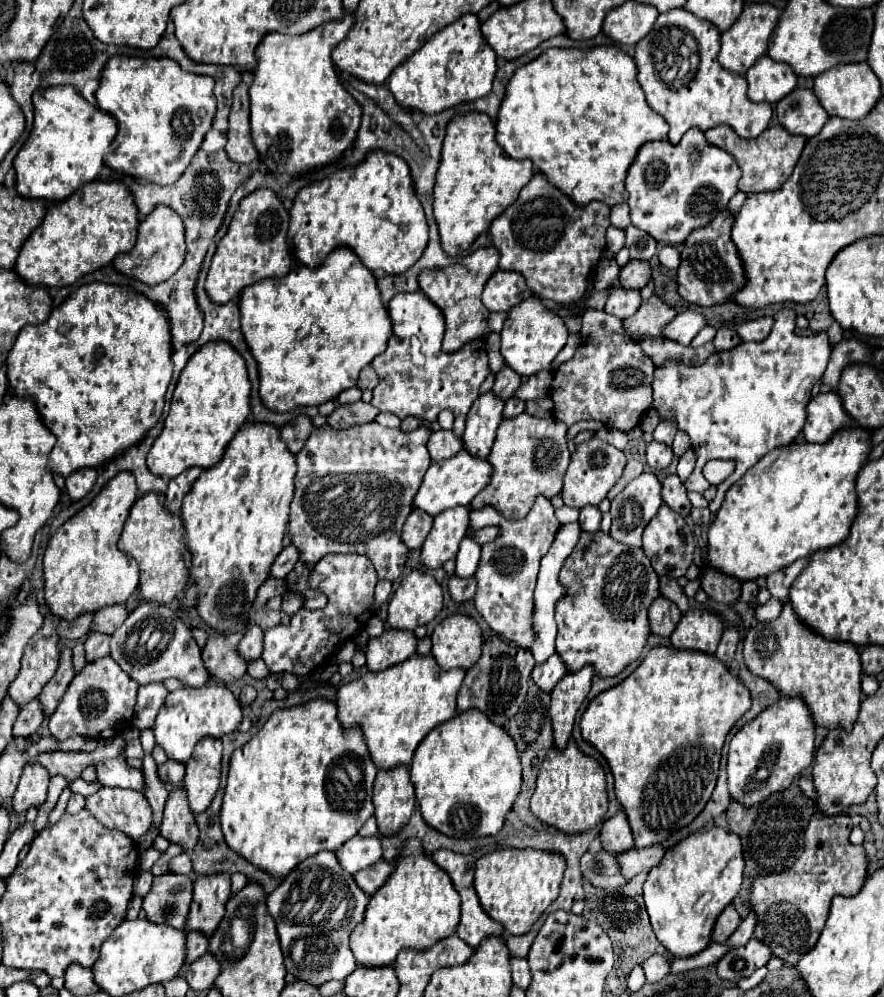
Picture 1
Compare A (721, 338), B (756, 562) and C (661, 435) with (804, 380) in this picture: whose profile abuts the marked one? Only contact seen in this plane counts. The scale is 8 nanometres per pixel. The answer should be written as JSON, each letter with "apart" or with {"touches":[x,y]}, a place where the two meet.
{"A":{"touches":[729,348]},"B":{"touches":[746,471]},"C":{"touches":[672,424]}}

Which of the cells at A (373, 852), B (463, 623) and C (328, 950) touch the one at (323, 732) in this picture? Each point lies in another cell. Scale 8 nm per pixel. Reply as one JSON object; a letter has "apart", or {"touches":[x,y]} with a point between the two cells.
{"A":{"touches":[346,841]},"B":"apart","C":{"touches":[307,858]}}

